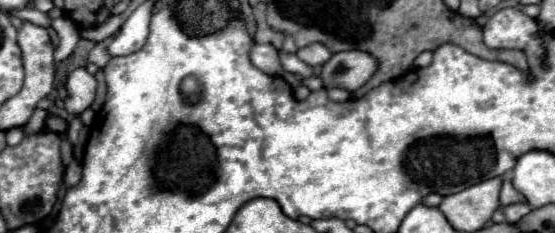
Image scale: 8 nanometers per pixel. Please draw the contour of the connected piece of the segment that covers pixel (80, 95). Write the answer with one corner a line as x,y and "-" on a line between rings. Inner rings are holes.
76,68
70,72
68,82
66,82
68,96
64,100
66,110
70,114
82,114
96,96
96,78
86,72
86,68

